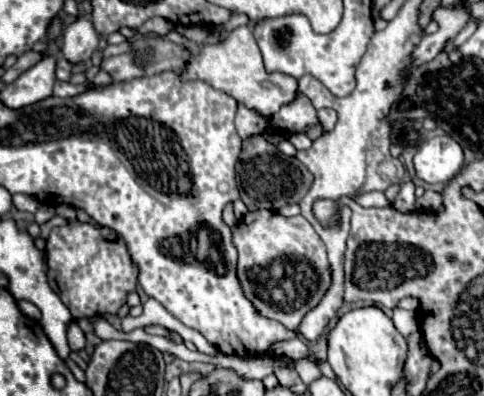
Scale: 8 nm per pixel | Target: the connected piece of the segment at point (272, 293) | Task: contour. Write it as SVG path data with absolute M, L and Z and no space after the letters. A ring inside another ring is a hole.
M257 210L255 220L251 224L241 220L233 228L233 246L239 254L237 278L247 300L261 316L277 320L289 330L297 330L303 314L317 306L319 298L323 298L327 286L331 284L331 272L327 270L327 254L325 248L321 252L321 238L313 230L313 226L303 216L283 218L281 214L273 214L269 210ZM295 258L307 262L307 274L297 274Z

